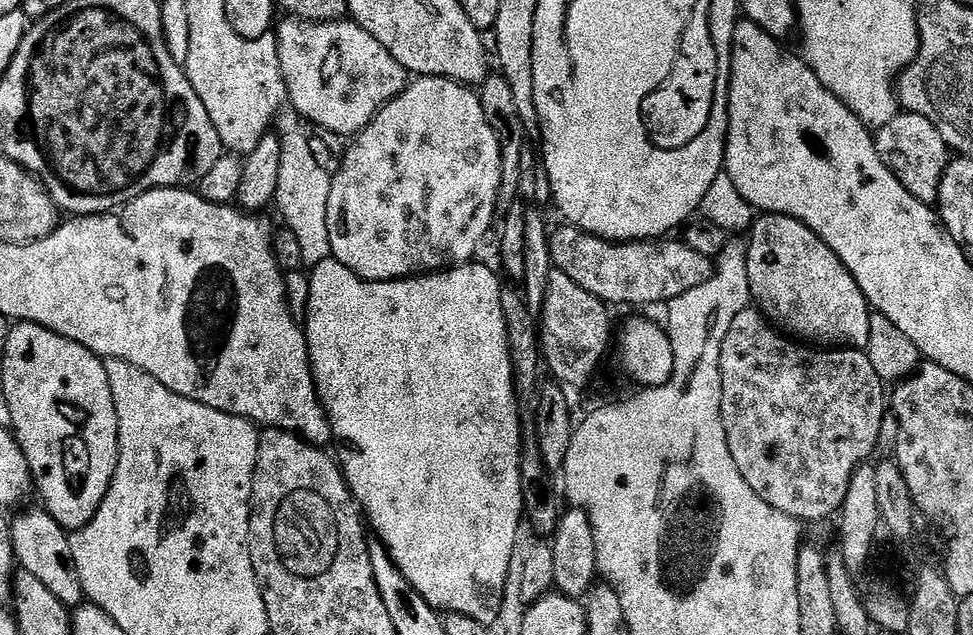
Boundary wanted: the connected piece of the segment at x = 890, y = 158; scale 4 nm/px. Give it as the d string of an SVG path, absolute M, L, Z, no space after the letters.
M902 110L875 129L873 140L880 161L888 167L903 188L922 203L933 205L937 201L941 178L946 173L950 158L949 151L939 146L940 137L935 125L920 114Z

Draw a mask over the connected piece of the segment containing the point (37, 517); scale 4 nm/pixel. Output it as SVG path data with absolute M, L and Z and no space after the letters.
M35 507L22 513L16 521L13 519L8 529L15 563L23 571L34 574L34 578L38 578L38 582L42 582L42 586L46 586L46 590L50 590L50 594L65 606L75 606L85 599L85 595L69 554L69 533L43 507Z

